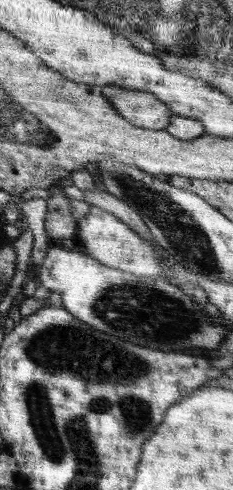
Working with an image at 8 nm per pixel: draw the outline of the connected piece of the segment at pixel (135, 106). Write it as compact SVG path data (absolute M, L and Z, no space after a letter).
M108 84L101 87L101 92L114 109L133 126L161 130L175 115L165 102L145 90L129 90Z

